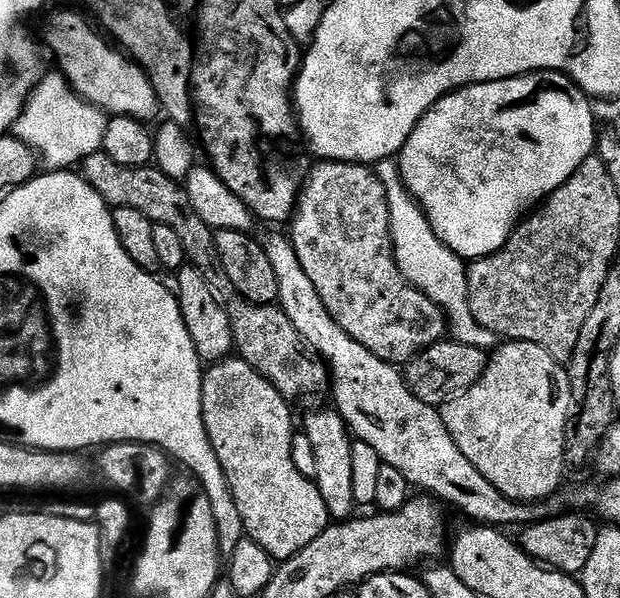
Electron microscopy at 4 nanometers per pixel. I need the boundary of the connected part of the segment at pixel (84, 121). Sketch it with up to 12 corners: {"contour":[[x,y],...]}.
{"contour":[[60,73],[26,105],[17,136],[50,171],[102,153],[107,118]]}

